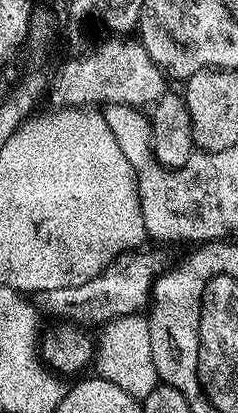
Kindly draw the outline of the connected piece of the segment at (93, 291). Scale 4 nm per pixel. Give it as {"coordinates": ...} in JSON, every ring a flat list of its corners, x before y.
{"coordinates":[[130,251,121,254,98,277,82,285,67,289,49,289,40,298,40,308,57,317,53,319,82,327,99,327,104,323,117,321,120,317,131,317,148,310,155,292,155,282,161,277,163,267,159,254,145,252]]}

